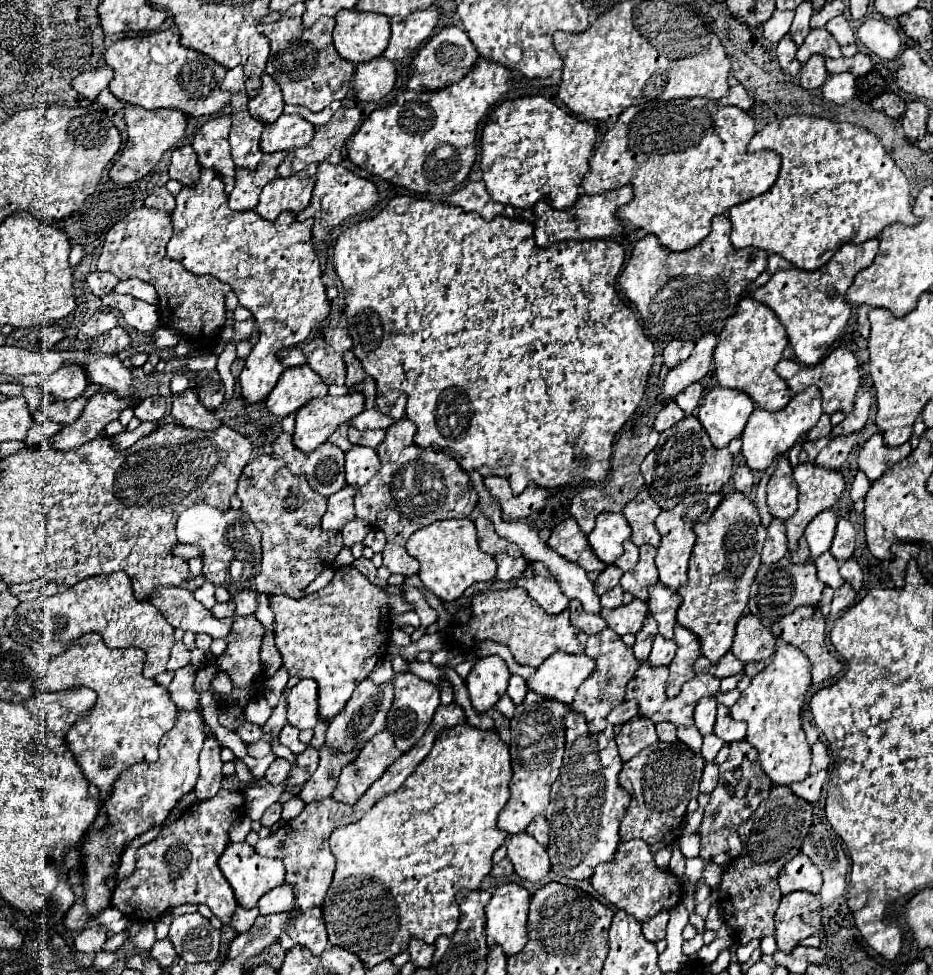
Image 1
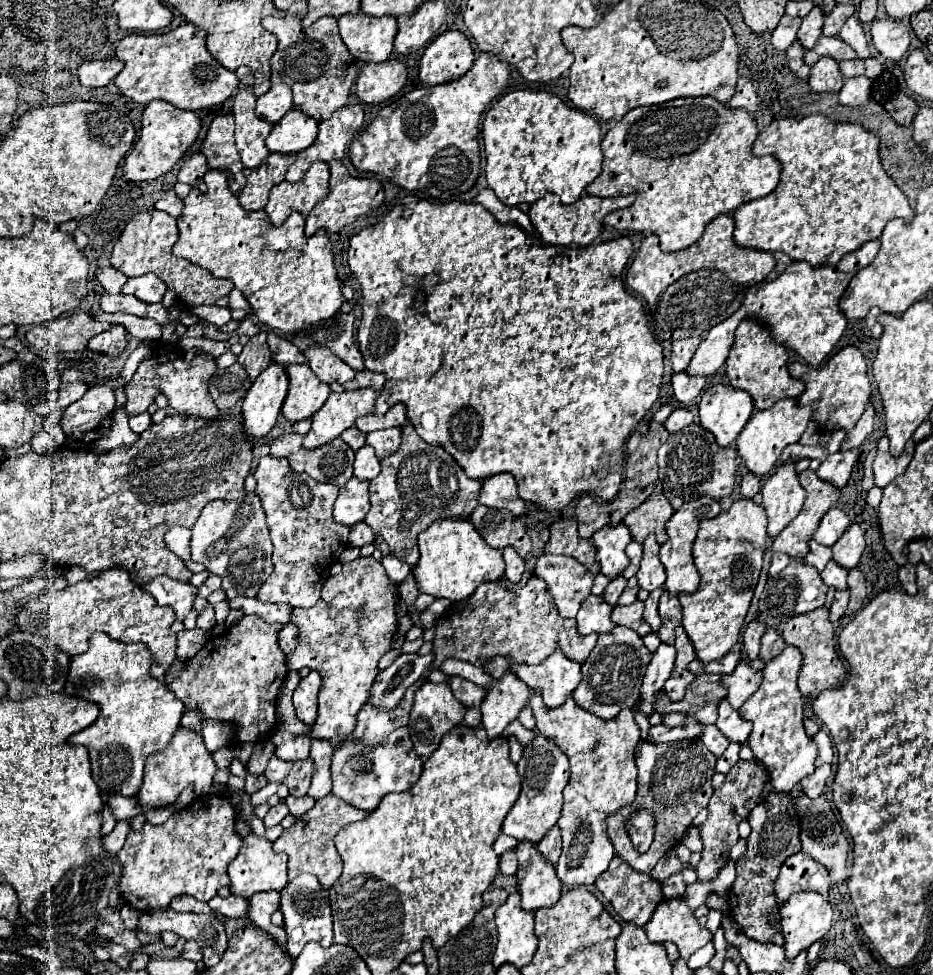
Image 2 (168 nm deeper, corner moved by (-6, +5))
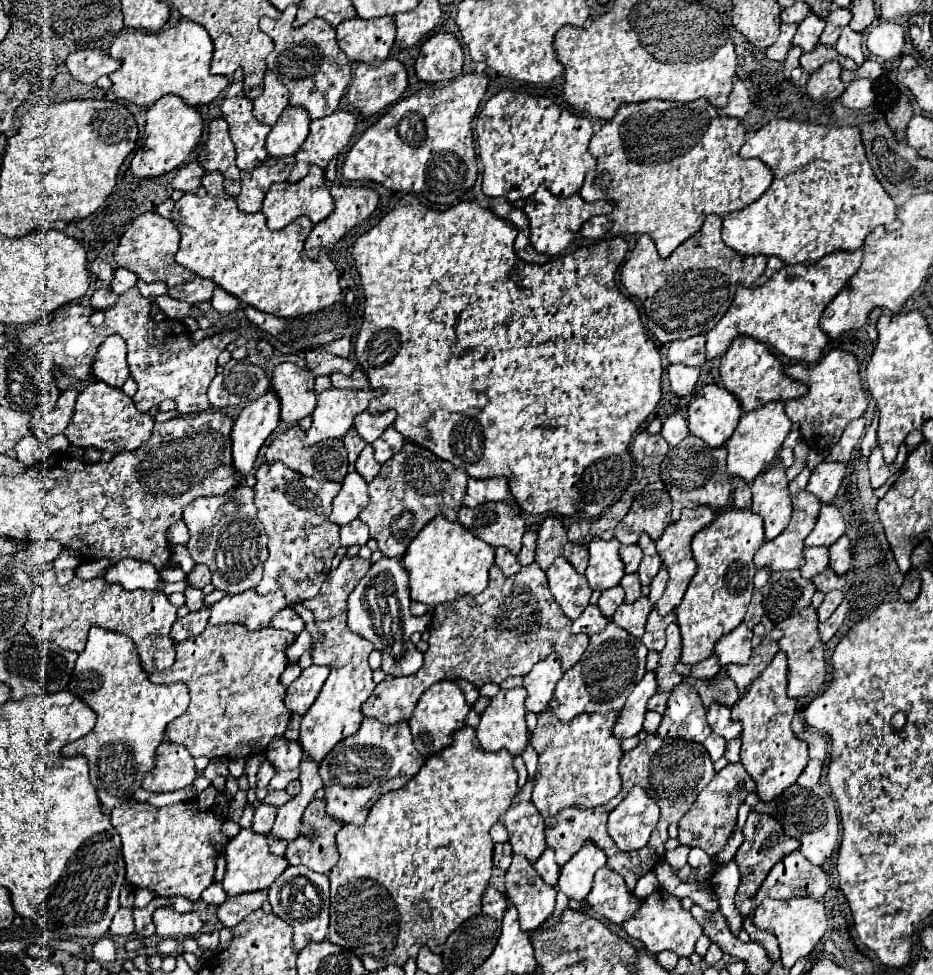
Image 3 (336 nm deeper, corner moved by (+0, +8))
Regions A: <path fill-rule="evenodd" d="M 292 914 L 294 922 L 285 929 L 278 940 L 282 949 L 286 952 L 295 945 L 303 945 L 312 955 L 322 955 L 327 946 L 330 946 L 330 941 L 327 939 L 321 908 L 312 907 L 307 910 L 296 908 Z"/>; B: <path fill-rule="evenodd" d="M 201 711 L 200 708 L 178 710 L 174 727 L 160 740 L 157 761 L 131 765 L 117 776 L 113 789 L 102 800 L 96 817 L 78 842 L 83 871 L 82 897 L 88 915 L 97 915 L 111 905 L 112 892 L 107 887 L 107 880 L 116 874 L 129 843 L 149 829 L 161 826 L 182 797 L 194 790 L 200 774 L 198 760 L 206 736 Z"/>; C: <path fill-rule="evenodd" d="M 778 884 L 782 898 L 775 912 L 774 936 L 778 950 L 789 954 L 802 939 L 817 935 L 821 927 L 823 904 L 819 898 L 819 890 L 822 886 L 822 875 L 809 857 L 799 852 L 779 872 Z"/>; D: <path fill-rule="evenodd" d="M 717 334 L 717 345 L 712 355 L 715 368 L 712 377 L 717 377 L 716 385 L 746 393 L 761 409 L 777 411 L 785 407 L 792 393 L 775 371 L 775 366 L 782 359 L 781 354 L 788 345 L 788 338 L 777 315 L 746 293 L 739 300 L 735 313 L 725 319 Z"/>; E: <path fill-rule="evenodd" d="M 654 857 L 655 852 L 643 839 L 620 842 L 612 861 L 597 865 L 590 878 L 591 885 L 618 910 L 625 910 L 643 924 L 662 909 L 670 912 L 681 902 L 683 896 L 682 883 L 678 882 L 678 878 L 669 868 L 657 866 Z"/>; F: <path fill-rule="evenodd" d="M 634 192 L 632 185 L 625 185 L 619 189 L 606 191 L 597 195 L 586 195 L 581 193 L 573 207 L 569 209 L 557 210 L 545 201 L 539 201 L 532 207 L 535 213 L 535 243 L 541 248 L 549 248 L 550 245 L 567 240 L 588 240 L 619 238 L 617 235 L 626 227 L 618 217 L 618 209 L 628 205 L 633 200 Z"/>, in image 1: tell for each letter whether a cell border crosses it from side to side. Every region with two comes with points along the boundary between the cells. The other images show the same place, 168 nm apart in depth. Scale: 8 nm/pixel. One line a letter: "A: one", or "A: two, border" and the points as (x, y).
A: one
B: one
C: two, border (818, 894), (805, 890), (793, 890), (782, 896)
D: one
E: one
F: one

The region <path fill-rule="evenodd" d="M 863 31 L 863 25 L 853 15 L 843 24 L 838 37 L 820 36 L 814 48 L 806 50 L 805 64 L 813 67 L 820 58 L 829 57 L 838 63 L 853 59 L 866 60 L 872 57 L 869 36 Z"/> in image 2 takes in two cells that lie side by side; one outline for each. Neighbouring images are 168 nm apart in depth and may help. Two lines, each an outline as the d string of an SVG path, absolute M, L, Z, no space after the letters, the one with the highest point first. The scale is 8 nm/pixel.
M853 15L847 20L846 24L843 24L838 38L844 40L846 44L851 46L857 57L862 60L872 57L871 44L869 42L869 36L866 36L866 32L863 31L863 25L859 22L858 18Z
M820 36L814 48L806 50L805 64L813 67L820 58L829 57L838 63L857 59L857 53L844 40L838 37Z

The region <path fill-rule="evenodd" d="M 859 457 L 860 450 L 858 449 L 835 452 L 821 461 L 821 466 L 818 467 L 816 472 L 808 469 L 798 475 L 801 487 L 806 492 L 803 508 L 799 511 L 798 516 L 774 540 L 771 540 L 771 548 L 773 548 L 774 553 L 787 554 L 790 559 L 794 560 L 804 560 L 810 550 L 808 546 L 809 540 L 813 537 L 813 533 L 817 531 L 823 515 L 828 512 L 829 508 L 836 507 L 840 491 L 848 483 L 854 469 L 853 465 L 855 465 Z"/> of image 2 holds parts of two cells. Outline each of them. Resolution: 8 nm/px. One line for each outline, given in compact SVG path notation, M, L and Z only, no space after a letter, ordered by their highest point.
M858 449L830 454L821 461L821 466L816 470L817 476L821 481L825 480L841 491L848 483L854 469L853 465L859 457L860 450Z
M811 469L801 472L801 474L798 475L798 479L804 492L806 492L803 508L799 511L798 516L796 516L774 540L771 540L770 543L772 544L771 548L773 548L772 551L774 553L787 554L790 559L803 561L810 550L808 546L809 540L813 537L813 533L817 531L817 527L819 527L823 515L828 512L829 508L836 507L840 490L834 488L833 484L828 484L825 480L821 481L817 473Z

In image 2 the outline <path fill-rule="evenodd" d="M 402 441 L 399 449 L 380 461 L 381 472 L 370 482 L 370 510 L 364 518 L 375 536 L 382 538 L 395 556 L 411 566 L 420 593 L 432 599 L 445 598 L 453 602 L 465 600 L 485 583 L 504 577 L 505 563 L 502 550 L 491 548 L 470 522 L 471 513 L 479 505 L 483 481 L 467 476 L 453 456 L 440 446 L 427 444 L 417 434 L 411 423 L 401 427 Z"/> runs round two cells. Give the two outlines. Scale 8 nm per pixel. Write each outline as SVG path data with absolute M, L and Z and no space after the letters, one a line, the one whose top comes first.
M411 423L401 427L399 449L380 461L381 472L370 482L370 510L364 518L375 536L382 538L395 556L411 566L419 560L418 534L440 519L467 520L479 505L483 481L467 476L453 456L440 446L427 444Z
M440 519L418 534L419 560L412 569L420 593L432 599L445 598L453 602L465 600L485 583L504 577L502 550L485 543L477 529L467 520Z

